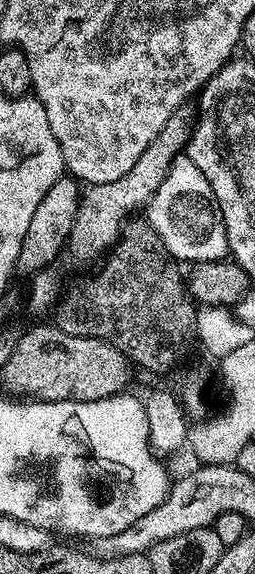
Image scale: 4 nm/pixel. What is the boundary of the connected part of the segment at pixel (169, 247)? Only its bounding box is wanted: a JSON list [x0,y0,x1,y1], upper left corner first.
[145,153,228,265]

